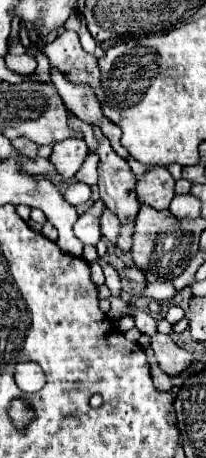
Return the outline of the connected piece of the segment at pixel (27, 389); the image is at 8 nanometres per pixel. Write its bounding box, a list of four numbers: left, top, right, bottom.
[16,363,44,393]

